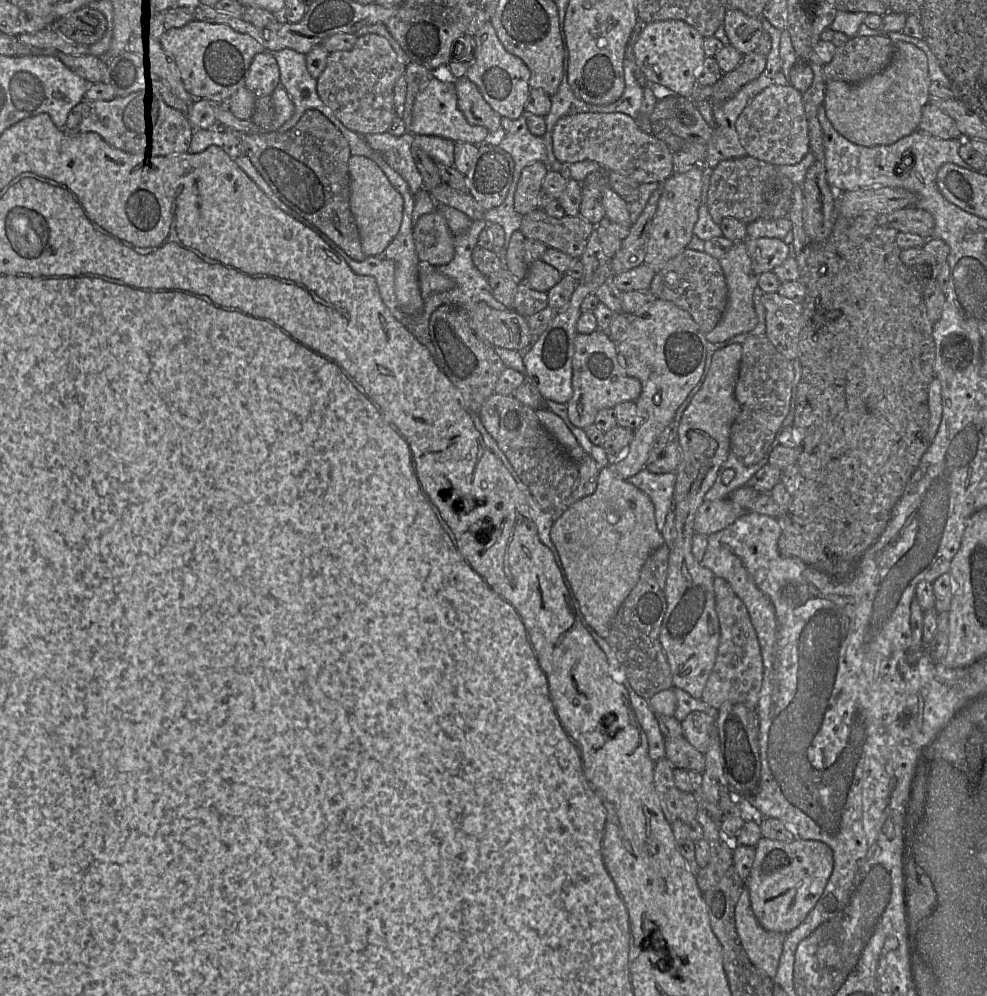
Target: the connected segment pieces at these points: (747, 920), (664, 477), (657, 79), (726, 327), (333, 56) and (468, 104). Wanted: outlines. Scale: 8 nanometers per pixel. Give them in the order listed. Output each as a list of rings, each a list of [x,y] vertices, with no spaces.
[[[746,889],[735,907],[735,926],[751,963],[773,980],[786,935],[768,931],[759,924],[751,909],[749,892]]]
[[[645,467],[635,476],[628,478],[627,481],[651,498],[655,508],[657,528],[661,531],[667,515],[673,507],[676,483],[675,472],[655,474],[648,471]]]
[[[662,20],[645,25],[633,45],[634,61],[652,85],[658,100],[664,94],[691,96],[697,86],[699,69],[706,57],[703,41],[704,37],[682,20]]]
[[[734,242],[725,256],[718,260],[725,275],[728,298],[721,320],[713,330],[705,334],[709,343],[724,342],[734,336],[750,331],[757,323],[753,305],[753,293],[757,287],[759,275],[756,275],[752,269],[745,242]]]
[[[365,34],[357,38],[351,50],[329,53],[326,67],[317,79],[316,90],[322,102],[348,129],[361,136],[381,134],[388,131],[398,115],[394,104],[394,87],[405,69],[386,38],[378,34]]]
[[[466,76],[454,79],[457,104],[460,111],[471,125],[483,126],[489,132],[489,142],[497,145],[503,138],[502,117],[485,101],[478,87]]]

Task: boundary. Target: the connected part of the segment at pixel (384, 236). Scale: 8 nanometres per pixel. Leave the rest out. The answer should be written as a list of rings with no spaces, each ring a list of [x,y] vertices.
[[[351,155],[348,169],[350,209],[359,230],[361,248],[367,257],[377,256],[387,248],[399,231],[403,217],[403,197],[373,160]]]

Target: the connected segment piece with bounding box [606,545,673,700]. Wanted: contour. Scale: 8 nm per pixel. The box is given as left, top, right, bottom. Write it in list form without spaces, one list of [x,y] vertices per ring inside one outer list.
[[[663,545],[647,558],[636,585],[619,608],[606,639],[623,668],[630,687],[646,700],[673,687],[670,666],[659,640],[667,610],[665,585],[669,555],[670,548]]]

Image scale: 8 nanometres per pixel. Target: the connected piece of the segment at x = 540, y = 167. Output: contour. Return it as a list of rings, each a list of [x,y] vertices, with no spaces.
[[[541,161],[527,165],[521,172],[514,195],[514,208],[522,216],[539,208],[539,193],[550,167]]]

